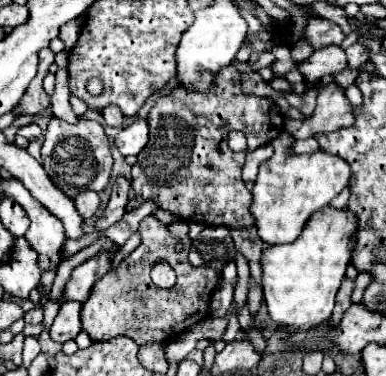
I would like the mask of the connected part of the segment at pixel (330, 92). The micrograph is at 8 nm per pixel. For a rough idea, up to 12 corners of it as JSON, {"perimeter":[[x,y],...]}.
{"perimeter":[[336,83],[320,89],[314,115],[286,119],[294,139],[352,127],[354,107]]}

